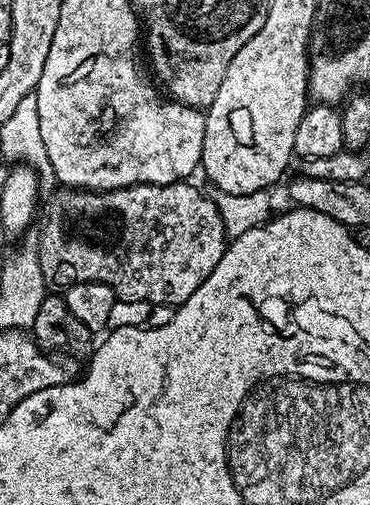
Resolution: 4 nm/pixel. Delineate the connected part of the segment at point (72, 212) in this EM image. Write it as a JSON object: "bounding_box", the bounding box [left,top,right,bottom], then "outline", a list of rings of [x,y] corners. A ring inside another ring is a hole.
{"bounding_box":[38,181,227,306],"outline":[[[188,181],[172,182],[171,184],[139,184],[138,186],[121,186],[117,190],[82,190],[80,188],[61,188],[52,195],[53,203],[49,206],[49,227],[42,229],[41,242],[38,244],[38,260],[46,283],[53,288],[68,288],[84,282],[102,282],[117,293],[118,299],[134,304],[149,306],[181,306],[215,272],[215,264],[223,260],[223,252],[227,245],[225,225],[219,216],[219,208],[212,197],[204,198]]]}

